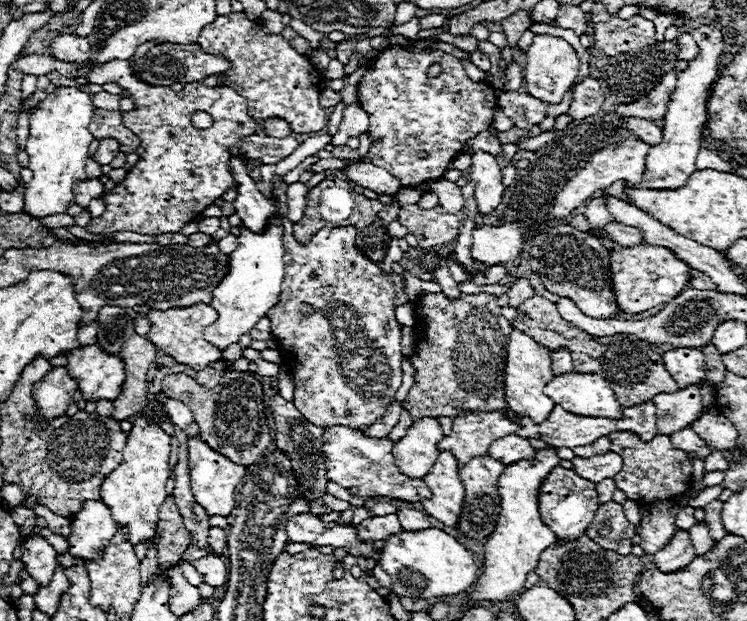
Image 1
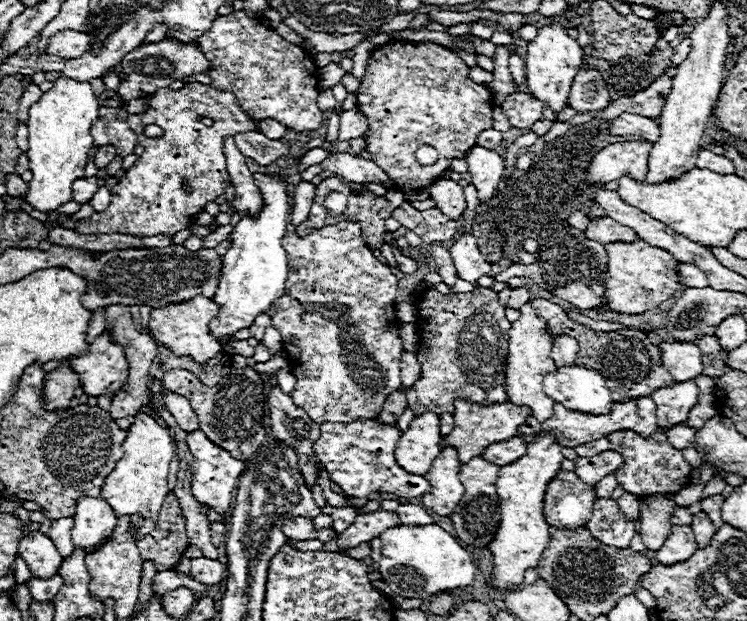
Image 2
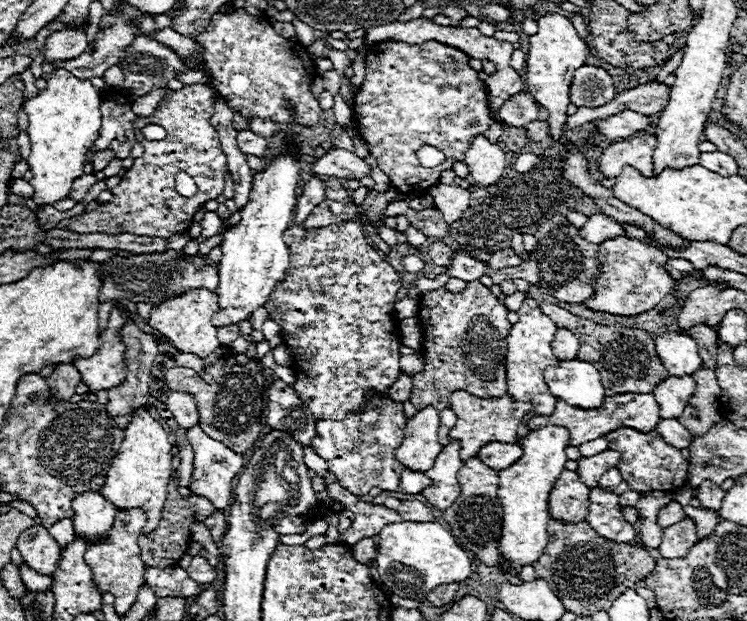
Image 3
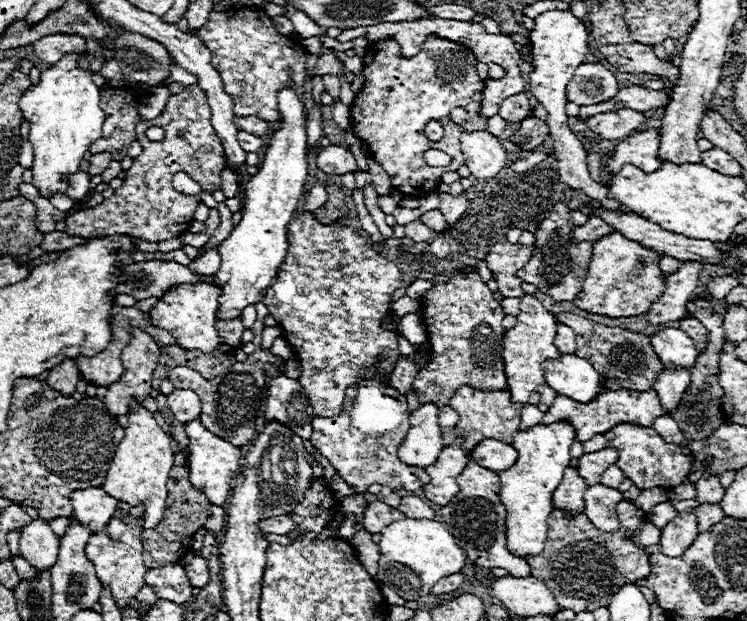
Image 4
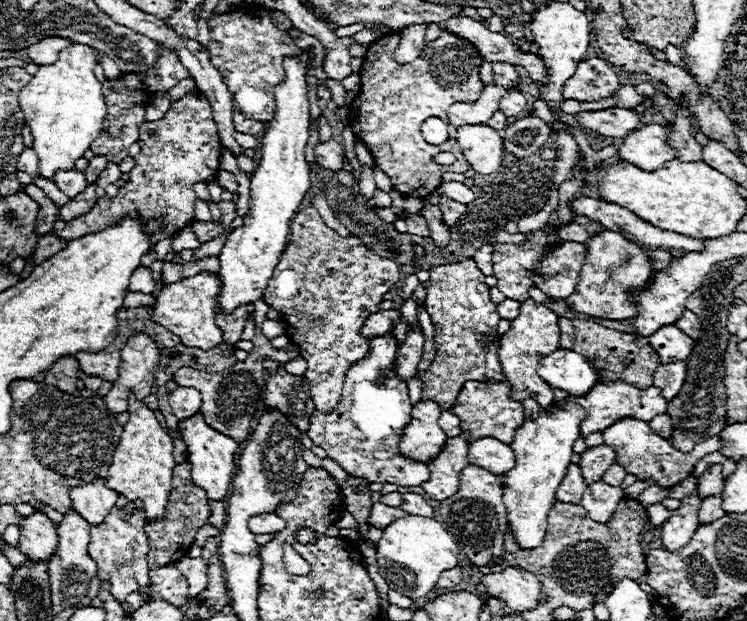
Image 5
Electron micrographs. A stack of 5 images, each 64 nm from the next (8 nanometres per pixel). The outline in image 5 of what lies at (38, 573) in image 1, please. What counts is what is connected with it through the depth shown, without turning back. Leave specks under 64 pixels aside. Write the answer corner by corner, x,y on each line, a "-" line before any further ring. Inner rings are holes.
34,512
32,516
26,516
22,524
18,524
18,528
20,528
18,550
26,558
34,562
48,562
54,556
58,548
58,534
46,514

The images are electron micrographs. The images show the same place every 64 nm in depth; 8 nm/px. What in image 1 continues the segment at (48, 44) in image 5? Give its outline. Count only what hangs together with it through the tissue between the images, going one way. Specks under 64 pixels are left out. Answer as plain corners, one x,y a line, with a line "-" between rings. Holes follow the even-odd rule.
62,34
52,44
52,56
62,62
88,66
90,64
90,44
88,44
87,38

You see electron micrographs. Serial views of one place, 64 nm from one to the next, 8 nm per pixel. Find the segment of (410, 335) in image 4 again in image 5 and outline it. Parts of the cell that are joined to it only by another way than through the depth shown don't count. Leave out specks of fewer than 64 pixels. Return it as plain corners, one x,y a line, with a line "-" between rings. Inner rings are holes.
408,300
408,302
402,306
402,318
404,318
404,322
406,322
408,326
420,324
420,322
418,322
418,316
416,316
416,308
418,308
416,300

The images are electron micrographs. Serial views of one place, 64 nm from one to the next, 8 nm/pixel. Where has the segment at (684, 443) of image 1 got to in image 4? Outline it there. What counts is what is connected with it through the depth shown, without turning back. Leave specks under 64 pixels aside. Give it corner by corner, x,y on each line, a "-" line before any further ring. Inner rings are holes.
660,416
658,420
654,420
654,430
664,438
664,440
670,440
672,444
678,444
682,446
686,436
684,432
678,428
676,420
672,416

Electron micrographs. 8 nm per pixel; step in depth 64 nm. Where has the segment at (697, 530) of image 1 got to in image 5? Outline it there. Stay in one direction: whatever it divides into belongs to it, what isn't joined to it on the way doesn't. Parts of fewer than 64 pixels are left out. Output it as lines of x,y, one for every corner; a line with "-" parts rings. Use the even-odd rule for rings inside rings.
706,498
706,500
702,500
702,504
700,504
698,520
700,520
700,524
704,526
704,524
710,524
710,522
722,518
724,514
726,514
726,512
722,510
722,500
720,500
720,498

